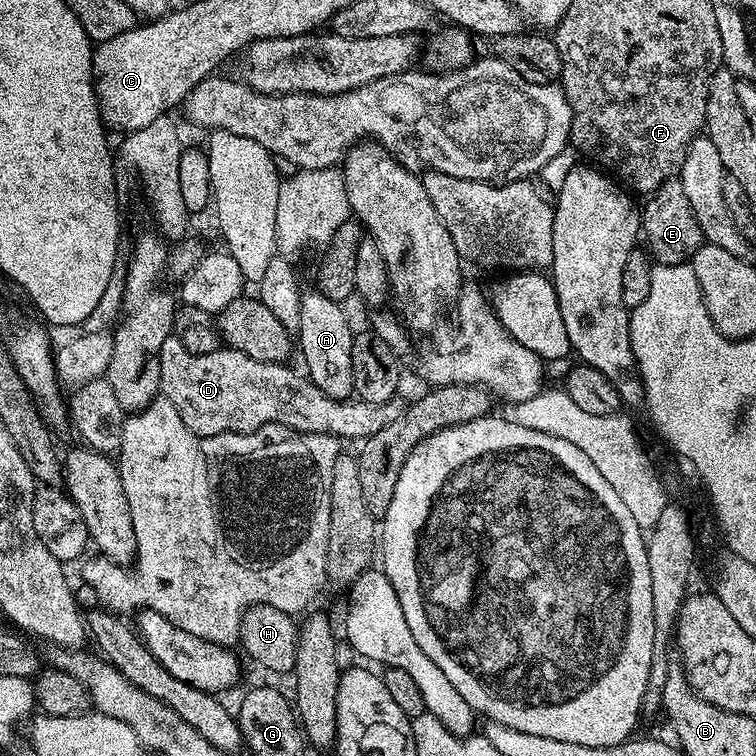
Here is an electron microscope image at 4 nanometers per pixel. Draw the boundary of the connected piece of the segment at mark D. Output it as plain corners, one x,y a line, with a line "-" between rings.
171,335
166,338
166,342
162,342
160,390
163,399
172,403
184,425
195,436
222,436
225,432
257,432
267,424
281,424
299,432
317,432
334,436
344,442
363,442
368,437
378,434
378,430
386,430
390,422
400,417
402,404
399,404
399,399
393,398
384,404
366,402
359,398
335,400
324,396
322,390
318,390
318,386
314,386
307,375
300,373
299,376
294,369
288,367
287,363
258,362
258,358
250,358
227,346
221,346
214,353
199,356
192,354
176,336

